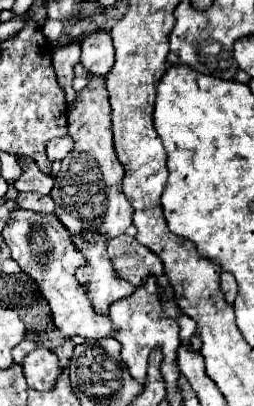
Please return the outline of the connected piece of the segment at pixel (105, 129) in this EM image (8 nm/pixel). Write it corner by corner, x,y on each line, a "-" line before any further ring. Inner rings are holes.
80,63
74,67
74,73
76,77
86,77
88,87
80,91
76,107
68,113
68,133
74,139
74,149
64,157
62,169
54,177
50,197
56,203
56,217
72,235
94,231
112,239
122,235
132,225
132,205
122,193
124,169
116,159
112,143
108,91
104,79
92,79

